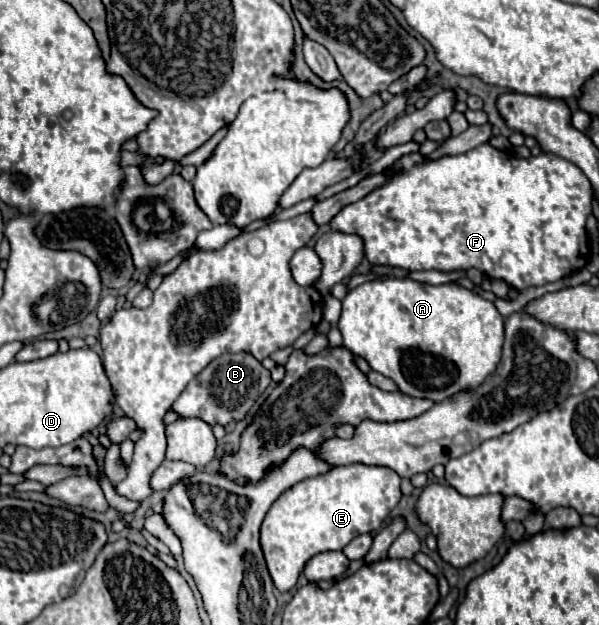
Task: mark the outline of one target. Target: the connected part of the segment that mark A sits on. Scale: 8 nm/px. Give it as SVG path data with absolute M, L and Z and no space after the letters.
M409 278L375 280L353 288L343 300L337 328L341 330L343 346L365 358L375 372L391 378L399 392L413 398L429 398L433 402L447 400L457 392L465 392L465 388L477 388L477 384L497 368L505 338L503 316L493 302L457 284L431 286Z

